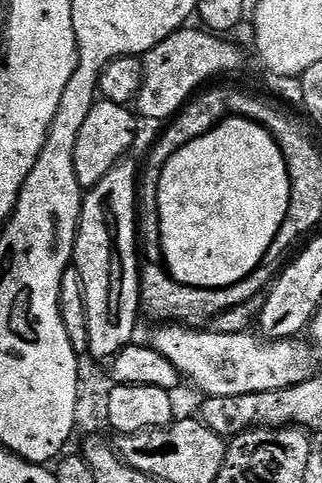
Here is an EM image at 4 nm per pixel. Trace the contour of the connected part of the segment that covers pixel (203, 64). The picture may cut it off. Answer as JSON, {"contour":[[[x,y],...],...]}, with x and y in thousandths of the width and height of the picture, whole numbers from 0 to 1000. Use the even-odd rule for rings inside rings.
{"contour":[[[599,56],[559,58],[553,66],[506,79],[494,95],[450,110],[438,135],[438,184],[425,188],[419,209],[422,238],[441,251],[534,248],[599,205],[615,186],[671,168],[661,166],[671,157],[736,149],[758,137],[761,116],[711,85],[720,81],[689,79],[621,56],[612,56],[615,60]]]}

